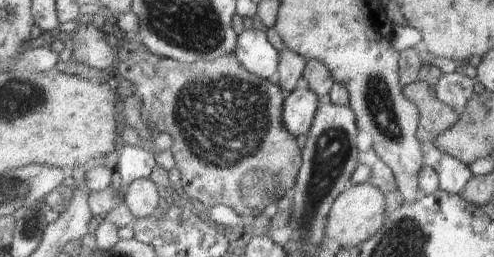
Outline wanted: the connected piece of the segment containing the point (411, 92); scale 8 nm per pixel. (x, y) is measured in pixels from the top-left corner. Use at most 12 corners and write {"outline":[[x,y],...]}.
{"outline":[[423,75],[403,87],[420,111],[417,135],[434,143],[460,114]]}

